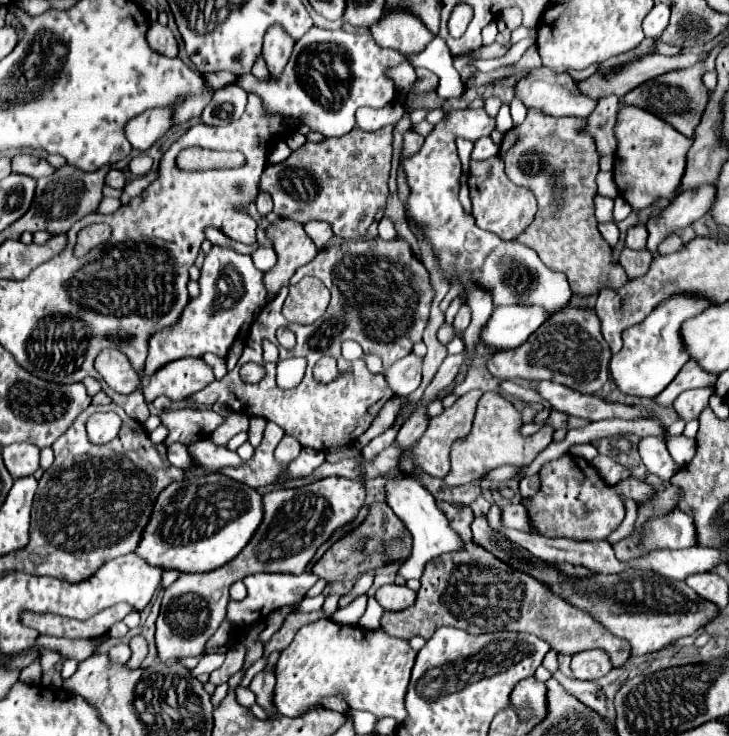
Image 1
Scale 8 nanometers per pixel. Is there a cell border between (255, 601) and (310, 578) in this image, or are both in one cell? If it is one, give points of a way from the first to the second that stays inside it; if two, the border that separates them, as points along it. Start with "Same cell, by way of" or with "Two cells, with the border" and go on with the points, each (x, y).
Same cell, by way of (283, 590)

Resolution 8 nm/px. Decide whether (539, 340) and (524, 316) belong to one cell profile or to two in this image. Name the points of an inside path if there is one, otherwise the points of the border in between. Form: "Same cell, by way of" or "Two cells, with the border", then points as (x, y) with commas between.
Two cells, with the border (495, 351), (515, 349), (518, 345), (522, 345), (534, 331), (541, 328), (546, 321), (551, 320), (559, 311)

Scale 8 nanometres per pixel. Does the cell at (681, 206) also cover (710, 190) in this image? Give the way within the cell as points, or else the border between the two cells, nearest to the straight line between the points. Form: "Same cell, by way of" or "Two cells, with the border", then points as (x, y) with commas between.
Same cell, by way of (696, 204)

